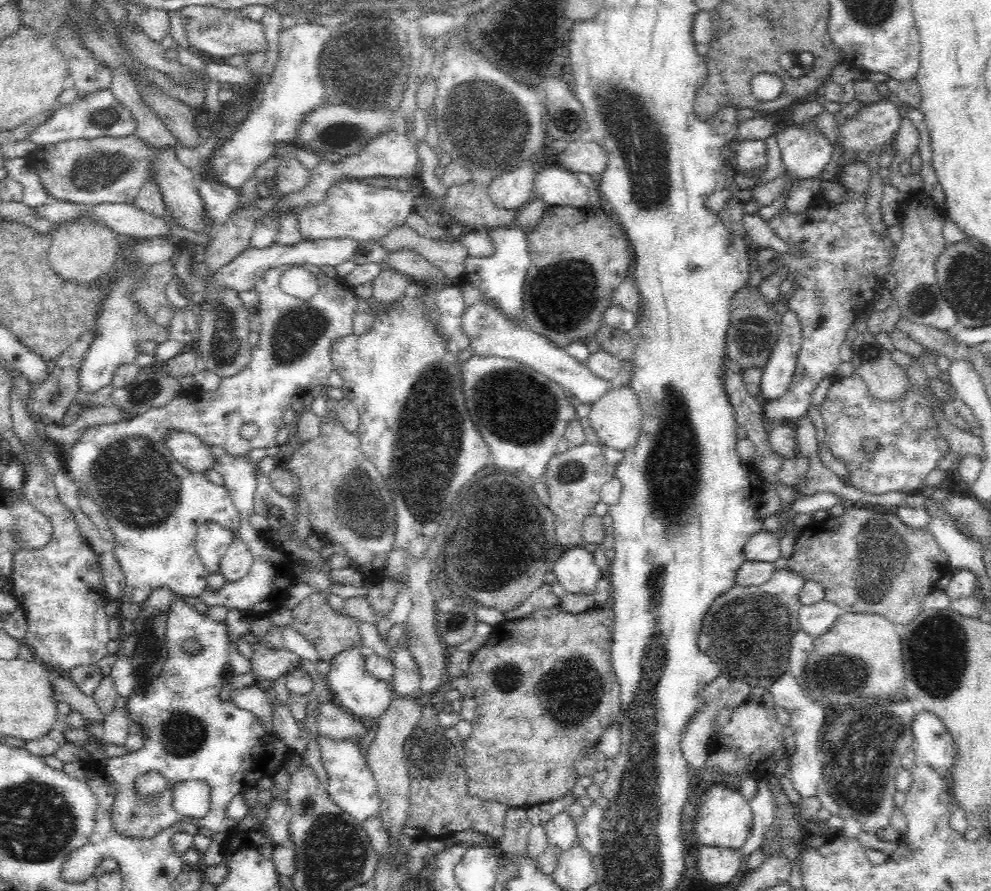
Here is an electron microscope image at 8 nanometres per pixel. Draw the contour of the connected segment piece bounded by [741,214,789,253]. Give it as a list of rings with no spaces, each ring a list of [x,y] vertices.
[[[744,214],[741,223],[747,232],[746,240],[755,250],[770,248],[775,253],[786,253],[789,250],[789,245],[778,238],[767,221],[758,214]]]

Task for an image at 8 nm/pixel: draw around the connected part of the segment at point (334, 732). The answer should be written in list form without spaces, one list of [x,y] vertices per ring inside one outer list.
[[[330,702],[319,706],[317,722],[319,736],[328,737],[332,741],[346,739],[359,741],[370,731],[366,722],[356,719],[337,704]]]

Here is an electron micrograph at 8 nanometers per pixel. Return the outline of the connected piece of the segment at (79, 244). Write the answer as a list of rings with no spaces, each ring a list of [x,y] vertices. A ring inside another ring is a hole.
[[[94,219],[68,221],[57,226],[51,235],[52,244],[47,255],[48,266],[62,280],[74,283],[74,286],[92,286],[106,279],[121,250],[119,242],[116,241],[116,233]]]

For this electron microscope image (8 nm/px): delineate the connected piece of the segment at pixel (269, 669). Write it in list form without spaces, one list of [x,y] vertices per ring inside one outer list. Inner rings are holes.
[[[252,630],[242,634],[242,637],[252,644],[252,674],[257,678],[273,682],[301,668],[303,660],[294,652],[285,648],[268,649],[262,641],[256,641],[257,637]]]

